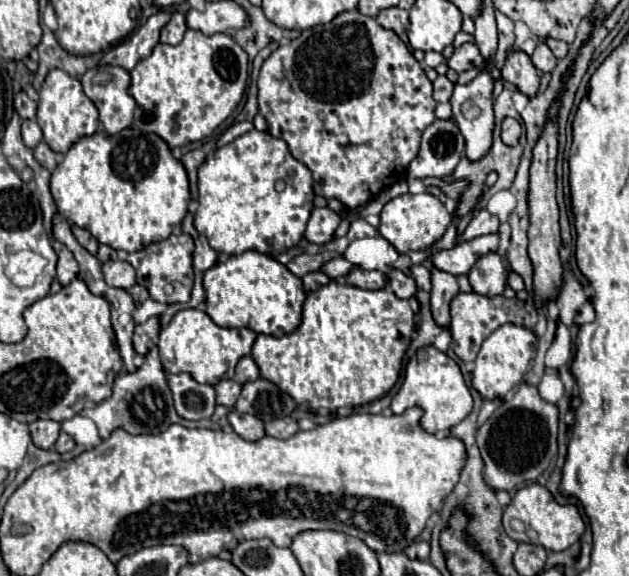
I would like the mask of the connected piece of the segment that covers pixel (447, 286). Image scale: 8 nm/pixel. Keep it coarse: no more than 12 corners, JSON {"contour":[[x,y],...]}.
{"contour":[[431,269],[433,317],[449,325],[449,303],[459,293],[451,273]]}

